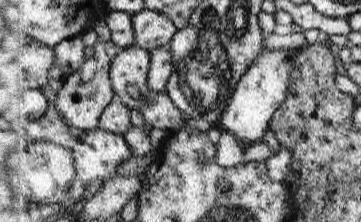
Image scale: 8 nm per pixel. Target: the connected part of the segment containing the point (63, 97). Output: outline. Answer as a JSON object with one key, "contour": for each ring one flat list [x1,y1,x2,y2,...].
{"contour":[[112,39,107,42,97,41,94,47,95,56,88,57,79,72,67,76,65,86,58,91,59,112,71,126,83,128,83,130,101,128,105,110,118,99,113,86,112,64,120,54,121,48]]}

